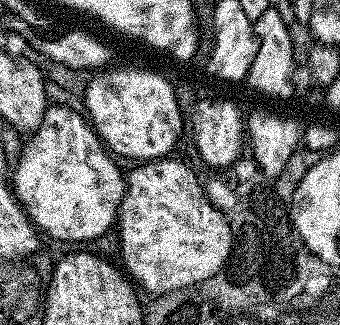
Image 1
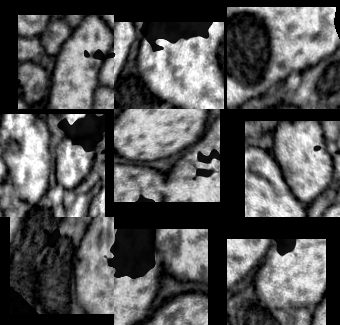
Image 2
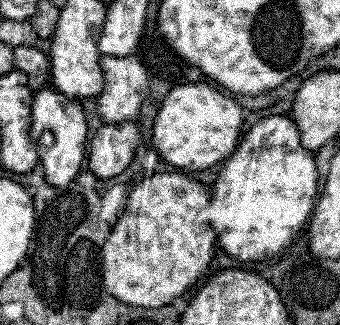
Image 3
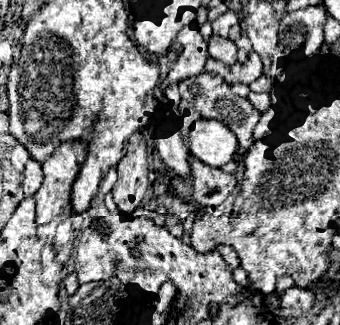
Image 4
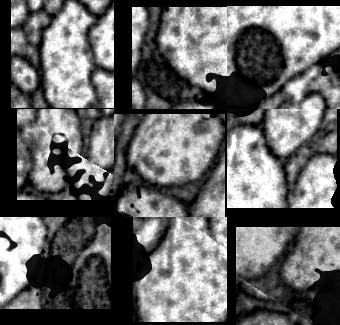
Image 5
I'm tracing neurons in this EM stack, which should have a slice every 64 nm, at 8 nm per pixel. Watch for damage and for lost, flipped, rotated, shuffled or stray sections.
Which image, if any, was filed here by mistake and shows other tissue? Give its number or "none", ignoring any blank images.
4

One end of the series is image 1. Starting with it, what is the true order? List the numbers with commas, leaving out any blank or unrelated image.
1, 5, 2, 3

